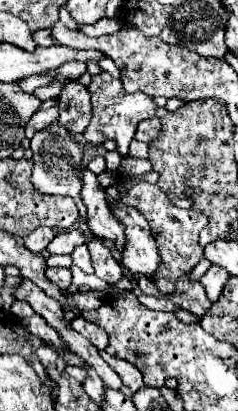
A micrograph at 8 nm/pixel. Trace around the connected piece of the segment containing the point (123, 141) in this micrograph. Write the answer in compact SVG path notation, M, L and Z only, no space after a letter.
M101 71L99 75L93 77L91 85L87 87L91 93L91 105L93 105L93 119L91 125L87 127L87 133L83 133L83 137L93 143L93 145L101 145L107 139L115 139L117 141L117 151L127 157L129 151L129 143L133 141L135 129L143 119L151 119L155 115L155 103L151 97L147 97L145 93L127 93L123 89L123 83L119 79L113 79L109 73Z

